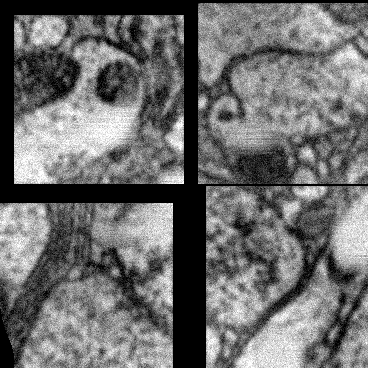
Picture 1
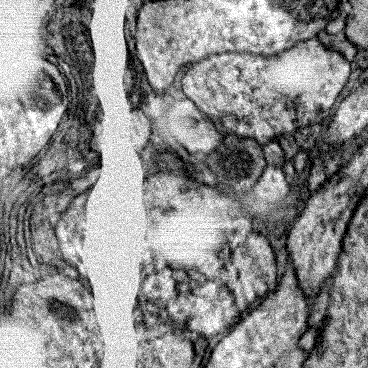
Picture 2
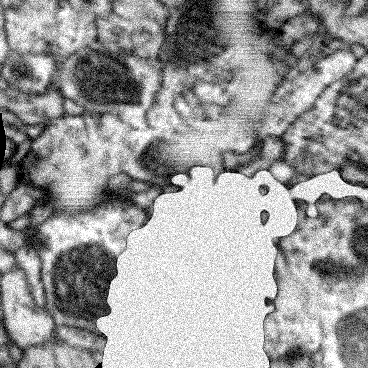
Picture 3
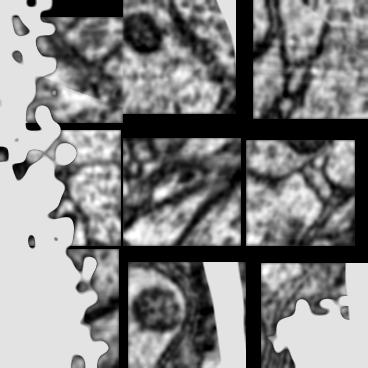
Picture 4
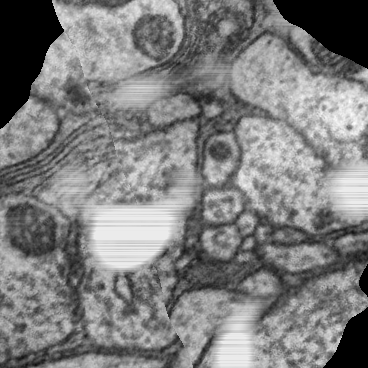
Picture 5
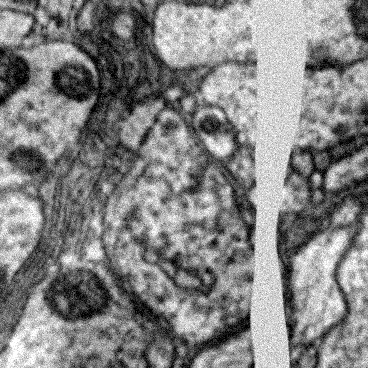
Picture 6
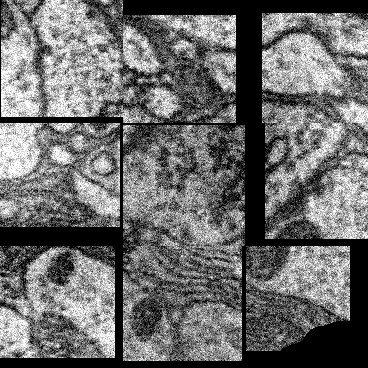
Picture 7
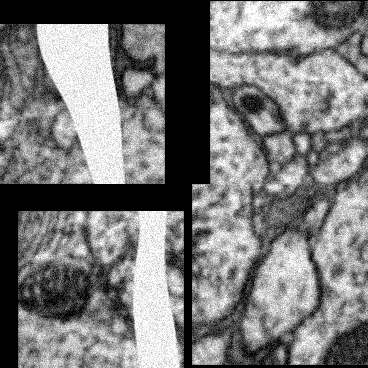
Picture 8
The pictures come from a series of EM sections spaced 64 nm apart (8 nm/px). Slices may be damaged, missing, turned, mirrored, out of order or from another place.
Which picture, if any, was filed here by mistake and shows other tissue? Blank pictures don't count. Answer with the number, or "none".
3

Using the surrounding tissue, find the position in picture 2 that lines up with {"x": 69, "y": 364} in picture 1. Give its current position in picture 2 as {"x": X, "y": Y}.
{"x": 50, "y": 366}

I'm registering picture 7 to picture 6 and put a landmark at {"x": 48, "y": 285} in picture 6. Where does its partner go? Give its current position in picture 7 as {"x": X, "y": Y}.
{"x": 254, "y": 273}

